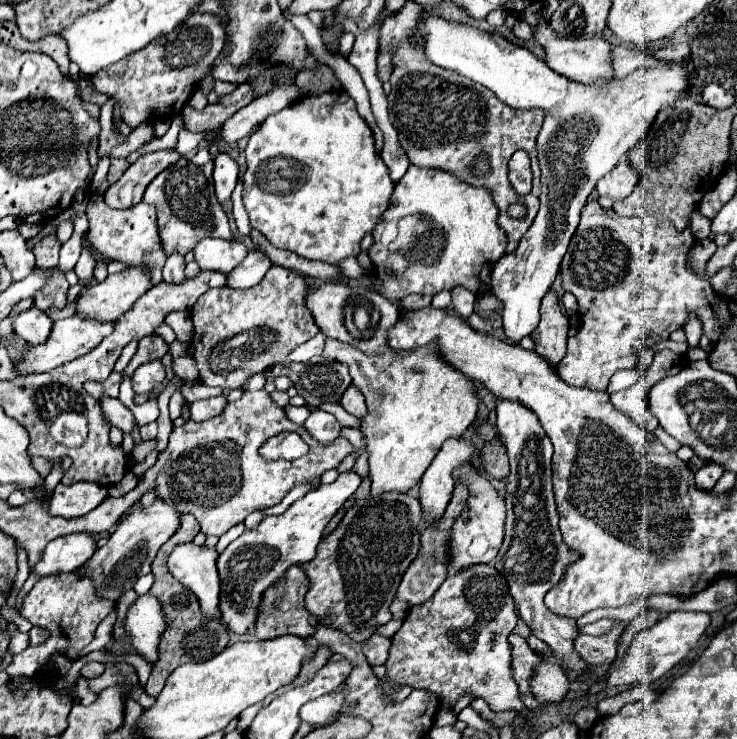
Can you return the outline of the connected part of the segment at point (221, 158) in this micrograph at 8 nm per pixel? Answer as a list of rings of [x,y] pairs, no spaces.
[[[217,154],[213,166],[213,182],[215,182],[215,196],[219,204],[225,200],[231,200],[231,194],[235,190],[237,178],[239,178],[239,166],[237,162],[227,154]]]

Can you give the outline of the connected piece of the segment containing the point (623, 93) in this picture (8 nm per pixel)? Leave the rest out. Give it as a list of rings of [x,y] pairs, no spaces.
[[[429,12],[429,16],[423,18],[413,36],[413,44],[423,50],[429,62],[459,72],[473,82],[481,82],[511,108],[545,110],[545,122],[537,138],[543,172],[541,208],[517,250],[501,256],[491,270],[491,292],[503,300],[503,330],[511,340],[519,342],[539,324],[541,298],[555,282],[559,264],[579,224],[581,210],[597,180],[609,174],[619,164],[621,156],[637,144],[661,108],[671,106],[677,98],[685,96],[683,92],[689,86],[693,66],[681,62],[671,68],[641,68],[627,76],[627,80],[611,80],[607,84],[583,88],[583,84],[575,84],[555,74],[545,60],[537,58],[527,48],[517,46],[499,34],[447,20],[435,12]]]

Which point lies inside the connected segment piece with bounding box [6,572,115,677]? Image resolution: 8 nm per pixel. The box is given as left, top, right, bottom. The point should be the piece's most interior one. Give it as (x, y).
(65, 604)

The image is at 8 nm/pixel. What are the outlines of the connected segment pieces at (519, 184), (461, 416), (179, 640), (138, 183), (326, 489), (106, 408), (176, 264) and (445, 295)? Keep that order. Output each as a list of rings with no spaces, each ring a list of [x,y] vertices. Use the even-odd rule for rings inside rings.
[[[519,150],[509,160],[509,180],[519,196],[527,196],[531,192],[533,174],[529,166],[527,152]]]
[[[327,338],[323,356],[347,364],[353,384],[365,396],[369,414],[361,418],[361,430],[367,436],[369,476],[371,476],[373,496],[379,496],[381,492],[387,492],[387,490],[409,492],[421,480],[423,472],[427,470],[435,454],[441,450],[443,442],[451,436],[461,436],[477,416],[479,396],[477,396],[475,382],[469,376],[465,376],[461,370],[457,370],[453,364],[449,364],[435,342],[413,352],[393,350],[387,346],[381,354],[367,356],[359,352],[357,348],[351,348],[349,344]]]
[[[181,514],[179,516],[179,530],[159,548],[155,560],[153,560],[153,576],[155,576],[155,582],[149,590],[149,594],[157,596],[159,602],[161,602],[161,608],[163,608],[163,614],[165,614],[165,620],[167,620],[167,628],[165,632],[161,634],[161,642],[159,642],[159,658],[157,662],[153,664],[153,672],[145,684],[145,692],[149,696],[159,696],[159,692],[163,690],[169,674],[179,668],[181,664],[185,662],[191,662],[193,656],[197,654],[203,654],[203,652],[211,652],[211,656],[219,654],[227,642],[229,642],[229,636],[227,636],[227,630],[221,622],[217,620],[203,620],[201,612],[199,612],[199,602],[195,600],[195,596],[191,596],[191,592],[187,592],[187,588],[183,588],[183,584],[179,584],[169,568],[167,568],[167,558],[169,554],[175,550],[177,544],[185,544],[185,542],[190,542],[199,533],[199,524],[197,520],[191,516],[191,514]]]
[[[157,150],[139,156],[125,170],[125,174],[104,193],[107,206],[114,209],[127,209],[139,204],[151,180],[167,166],[175,164],[179,158],[183,158],[183,154],[179,154],[177,150]]]
[[[341,472],[339,478],[331,484],[321,484],[307,492],[303,498],[293,502],[287,512],[279,516],[265,516],[255,530],[245,530],[235,542],[231,542],[219,556],[217,568],[223,584],[221,592],[221,612],[223,622],[235,634],[243,634],[255,622],[255,608],[259,606],[259,596],[271,580],[279,580],[291,564],[303,564],[313,560],[323,530],[331,518],[341,510],[349,496],[359,488],[361,476],[357,472]]]
[[[103,396],[99,400],[99,406],[101,406],[101,412],[105,416],[105,420],[117,428],[121,428],[123,432],[131,432],[133,430],[133,424],[135,424],[135,418],[131,414],[131,410],[119,400],[119,398],[109,398],[109,396]]]
[[[171,252],[171,256],[167,256],[167,262],[163,266],[163,280],[171,280],[171,282],[179,282],[183,280],[183,270],[185,270],[185,260],[179,252]]]
[[[441,290],[433,296],[431,300],[433,308],[451,308],[451,292],[449,290]]]

